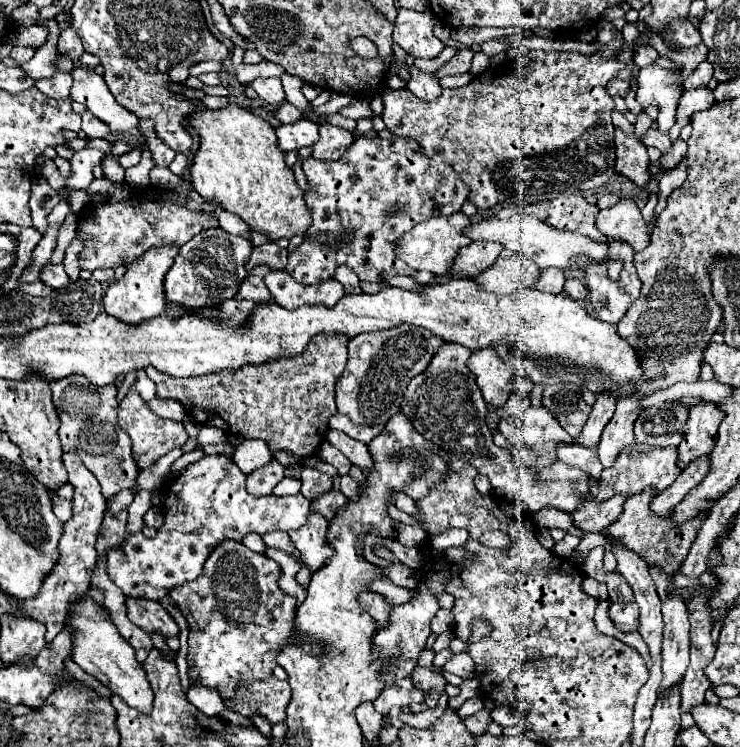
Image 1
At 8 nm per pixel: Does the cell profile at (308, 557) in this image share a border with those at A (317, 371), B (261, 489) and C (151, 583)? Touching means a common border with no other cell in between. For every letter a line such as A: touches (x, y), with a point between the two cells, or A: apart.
A: apart
B: apart
C: touches (303, 523)

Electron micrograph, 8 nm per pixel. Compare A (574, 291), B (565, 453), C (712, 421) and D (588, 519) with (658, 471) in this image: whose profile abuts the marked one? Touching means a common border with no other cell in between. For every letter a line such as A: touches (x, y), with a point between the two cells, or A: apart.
A: apart
B: touches (599, 475)
C: touches (677, 459)
D: touches (610, 497)

